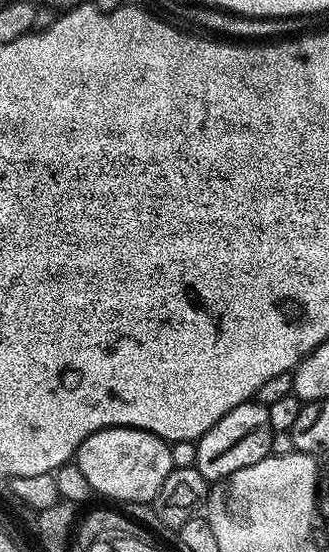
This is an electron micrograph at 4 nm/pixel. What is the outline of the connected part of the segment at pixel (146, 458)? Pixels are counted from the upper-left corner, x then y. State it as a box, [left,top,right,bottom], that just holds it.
[74,426,173,504]

